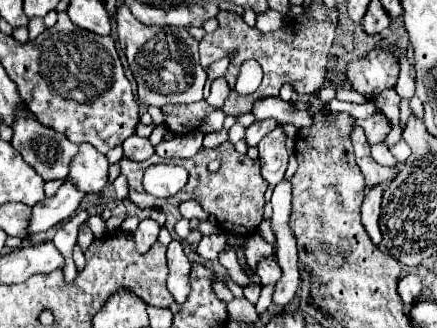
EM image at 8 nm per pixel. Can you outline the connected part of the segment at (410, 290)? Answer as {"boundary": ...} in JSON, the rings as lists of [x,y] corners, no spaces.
{"boundary":[[[413,274],[399,278],[397,292],[399,292],[403,304],[409,306],[419,296],[419,292],[421,292],[421,278],[419,276],[413,276]]]}

